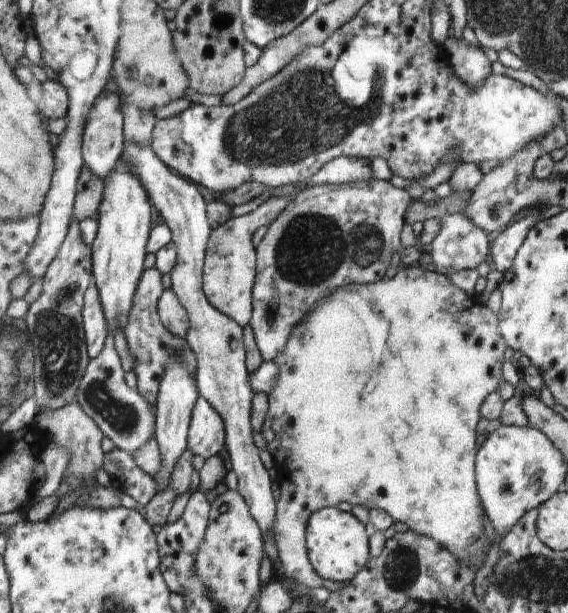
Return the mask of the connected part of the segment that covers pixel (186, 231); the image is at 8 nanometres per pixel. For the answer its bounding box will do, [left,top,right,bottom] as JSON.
[120,142,277,534]

